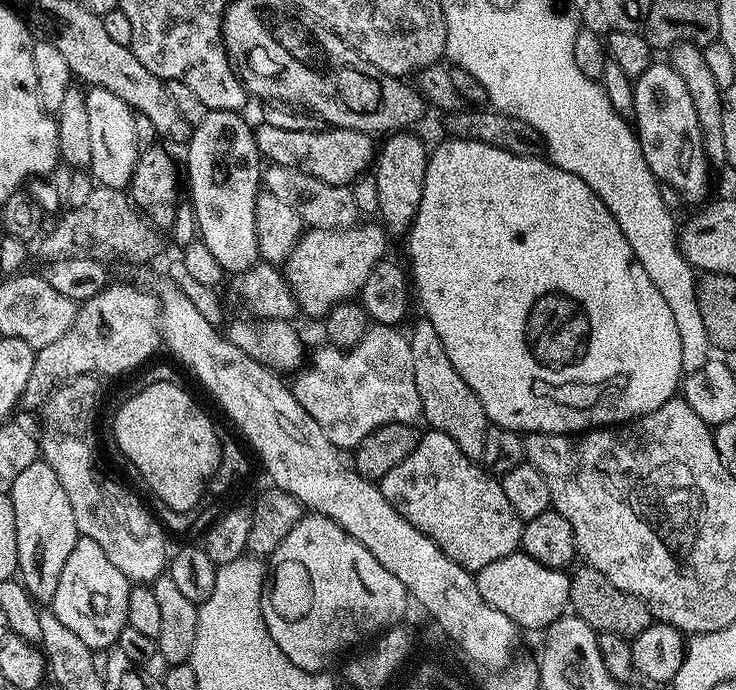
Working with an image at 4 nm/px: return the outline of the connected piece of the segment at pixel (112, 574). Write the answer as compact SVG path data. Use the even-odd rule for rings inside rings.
M81 536L74 550L70 550L70 558L66 558L66 566L62 566L62 578L58 578L58 590L54 590L50 608L62 626L74 630L88 648L108 650L115 645L118 634L127 625L132 587L126 574L106 558L106 550L102 550L94 538Z

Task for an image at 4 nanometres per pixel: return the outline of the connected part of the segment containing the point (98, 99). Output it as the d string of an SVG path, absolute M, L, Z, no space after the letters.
M92 86L84 92L86 98L86 115L90 117L90 169L95 183L101 188L127 189L132 183L134 166L142 158L142 151L138 146L137 131L135 130L135 118L137 113L132 111L131 106L122 102L118 94L112 94L110 90Z

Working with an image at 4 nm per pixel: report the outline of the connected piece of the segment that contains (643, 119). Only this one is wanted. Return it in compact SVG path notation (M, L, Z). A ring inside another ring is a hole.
M652 63L634 81L634 110L634 131L657 181L673 187L685 201L702 199L708 192L710 161L704 153L698 114L694 114L694 102L690 102L682 74L678 74L671 63Z

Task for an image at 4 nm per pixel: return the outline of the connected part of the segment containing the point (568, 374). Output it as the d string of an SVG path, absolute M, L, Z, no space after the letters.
M447 139L442 141L437 148L433 147L431 149L428 165L426 166L422 202L418 206L416 217L412 220L411 228L407 229L406 232L406 237L408 236L408 256L412 259L410 276L414 281L415 287L417 284L418 287L424 288L423 315L432 323L434 330L438 330L438 338L442 338L442 346L446 350L446 358L450 358L450 362L454 362L454 370L458 370L458 374L462 374L462 378L470 386L470 390L474 390L474 394L478 394L478 402L482 402L482 410L486 410L489 421L495 427L509 428L510 431L521 434L530 432L553 432L559 436L579 434L605 426L619 426L629 423L639 417L650 414L654 410L658 410L658 406L662 406L667 400L673 399L681 387L682 373L684 372L684 367L682 366L682 342L678 342L678 326L674 326L674 314L670 314L670 306L666 306L662 294L658 294L658 289L655 288L654 282L650 282L650 277L647 276L646 270L642 270L642 266L634 258L634 254L630 250L630 242L626 242L626 234L622 234L622 226L618 226L618 222L614 218L614 214L606 206L606 202L602 202L602 198L598 198L598 194L594 194L594 190L590 190L590 186L586 186L586 182L582 182L582 178L578 178L578 174L570 174L566 170L562 170L547 158L510 154L498 146L487 144L486 142L478 142L477 140Z

